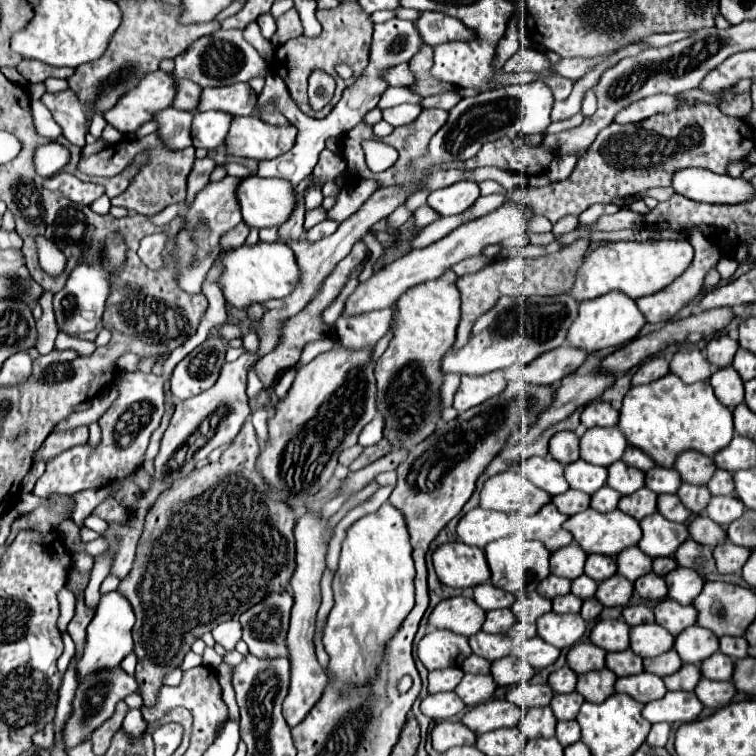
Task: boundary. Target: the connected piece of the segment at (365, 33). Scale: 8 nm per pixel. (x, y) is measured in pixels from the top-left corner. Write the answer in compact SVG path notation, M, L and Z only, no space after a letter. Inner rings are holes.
M339 3L339 7L335 7L335 9L317 11L317 21L323 27L321 35L317 35L317 37L305 37L305 35L301 35L301 37L295 37L295 39L289 39L287 43L283 43L279 49L275 49L275 59L271 59L269 71L277 67L277 73L279 73L279 57L281 57L281 63L283 63L281 77L283 77L283 81L285 81L291 97L299 105L299 109L305 115L309 115L309 117L323 119L323 117L329 115L337 104L337 101L341 99L343 89L347 89L351 85L351 79L343 81L341 77L337 77L335 65L337 63L351 65L351 69L355 73L353 75L355 79L361 77L361 73L365 71L365 67L369 63L369 45L371 45L373 23L371 23L369 15L359 7L359 3ZM315 69L323 69L325 73L329 73L336 81L334 96L330 103L327 104L327 107L323 107L321 111L313 111L311 105L309 105L309 99L307 99L307 79L309 79L309 75Z

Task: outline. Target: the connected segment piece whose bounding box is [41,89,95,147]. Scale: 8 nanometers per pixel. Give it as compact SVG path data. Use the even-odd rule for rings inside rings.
M71 89L61 93L45 93L41 99L49 111L53 113L53 119L63 129L63 135L69 143L77 147L85 147L85 135L87 135L87 121L95 115L93 109L89 109L89 103L81 103L79 95Z

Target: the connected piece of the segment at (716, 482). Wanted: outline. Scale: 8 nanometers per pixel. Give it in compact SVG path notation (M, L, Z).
M717 469L711 477L711 481L707 483L711 495L731 495L735 485L733 485L733 473Z

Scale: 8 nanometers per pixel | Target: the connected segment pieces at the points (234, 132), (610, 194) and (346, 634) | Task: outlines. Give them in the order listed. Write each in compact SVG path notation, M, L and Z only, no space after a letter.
M255 115L233 117L225 139L225 149L235 157L275 159L293 147L295 135L297 129L293 125L269 125Z
M695 101L693 105L681 103L671 113L657 113L645 121L633 123L633 125L617 125L611 123L609 127L601 129L597 139L589 145L585 151L585 157L581 157L569 175L567 181L561 183L549 183L545 187L529 189L519 187L515 191L515 199L521 203L529 203L535 211L535 215L543 215L549 221L557 221L565 215L581 215L587 207L593 203L611 203L615 197L633 195L637 191L649 189L649 187L669 187L673 171L685 169L685 167L703 167L713 173L727 175L727 167L735 161L743 161L751 151L755 149L755 133L749 127L747 121L737 117L727 117L719 111L713 103L701 103Z
M389 501L383 503L379 511L357 519L347 529L339 567L333 577L335 605L323 631L323 645L329 653L329 671L337 675L335 681L341 683L341 687L345 683L359 685L375 677L385 643L415 605L413 577L415 567L405 519Z

